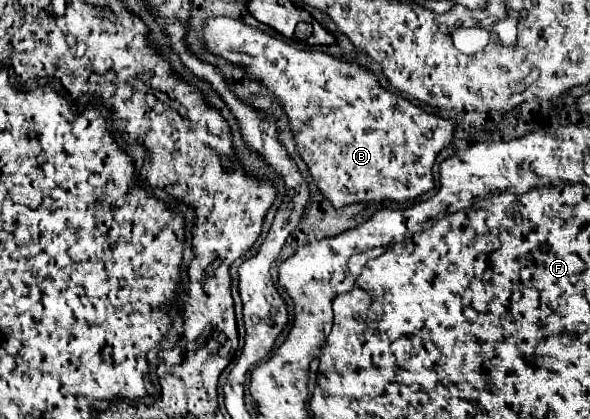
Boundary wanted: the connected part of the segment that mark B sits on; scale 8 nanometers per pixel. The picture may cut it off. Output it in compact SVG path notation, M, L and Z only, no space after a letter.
M231 17L207 19L201 33L211 53L219 53L231 63L241 63L247 77L263 81L263 85L275 95L275 99L281 101L291 121L301 157L309 165L321 193L335 207L385 199L403 203L433 189L433 161L437 159L437 153L441 149L451 145L457 127L455 119L443 119L419 105L409 103L405 97L391 93L389 89L381 87L375 73L357 63L345 63L323 51L297 49L277 37L263 33L261 29L253 29Z

